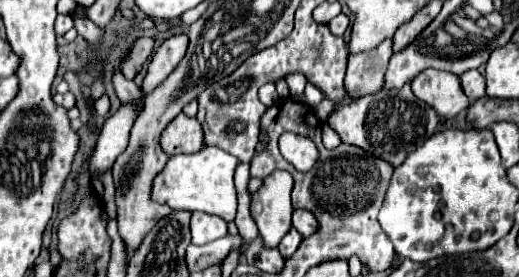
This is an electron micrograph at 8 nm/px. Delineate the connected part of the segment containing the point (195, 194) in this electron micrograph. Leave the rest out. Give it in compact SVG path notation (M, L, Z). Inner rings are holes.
M202 147L202 151L194 155L174 155L168 159L166 167L154 179L152 197L158 203L168 203L172 209L184 211L204 211L218 215L226 221L234 221L234 213L238 207L236 187L234 187L234 171L238 167L238 157L218 149L218 147Z

